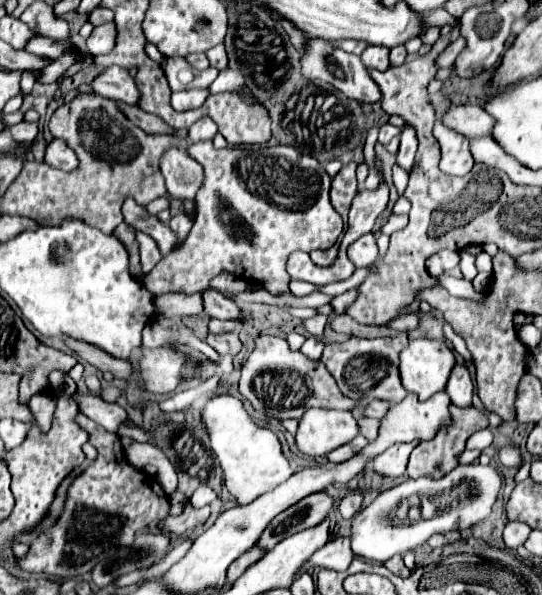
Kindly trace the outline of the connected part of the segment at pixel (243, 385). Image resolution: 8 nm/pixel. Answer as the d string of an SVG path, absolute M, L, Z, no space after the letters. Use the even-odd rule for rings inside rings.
M259 335L255 339L255 349L241 367L239 391L257 411L275 419L301 419L311 407L353 411L359 405L359 401L349 399L339 391L321 359L313 361L301 351L293 351L289 343L277 335Z

